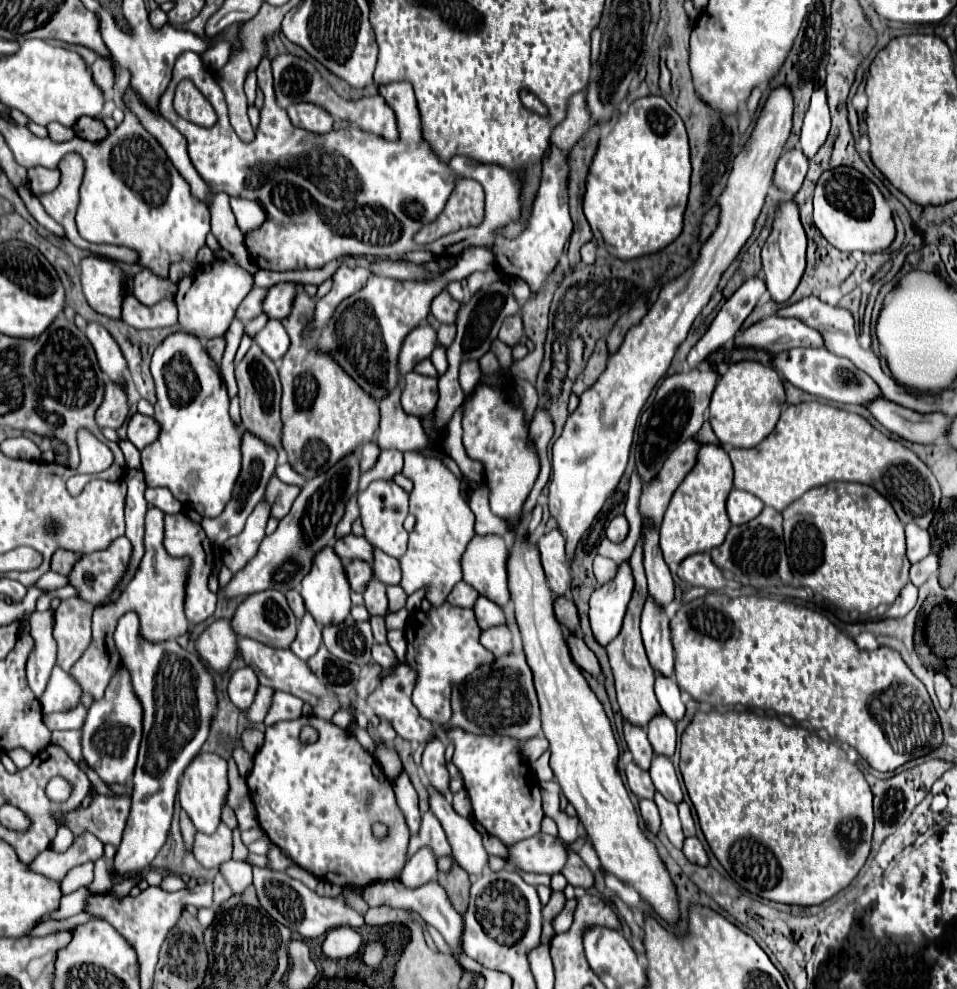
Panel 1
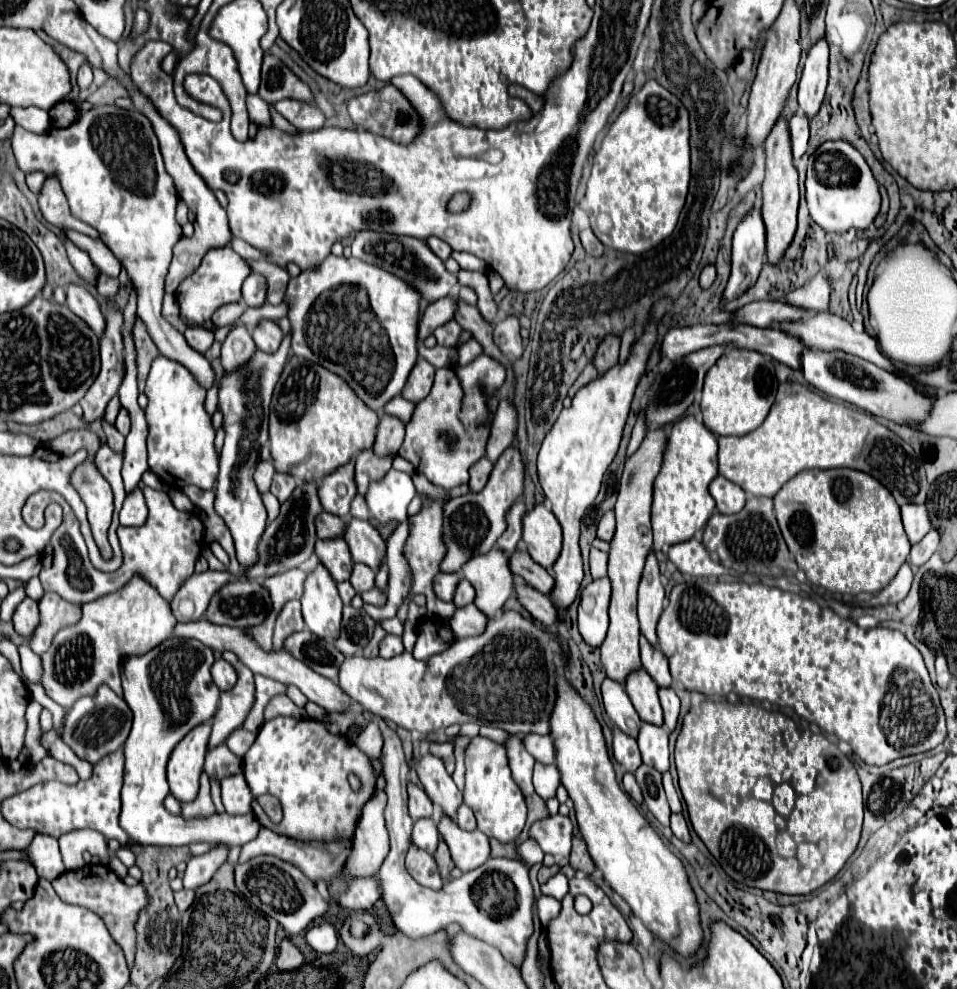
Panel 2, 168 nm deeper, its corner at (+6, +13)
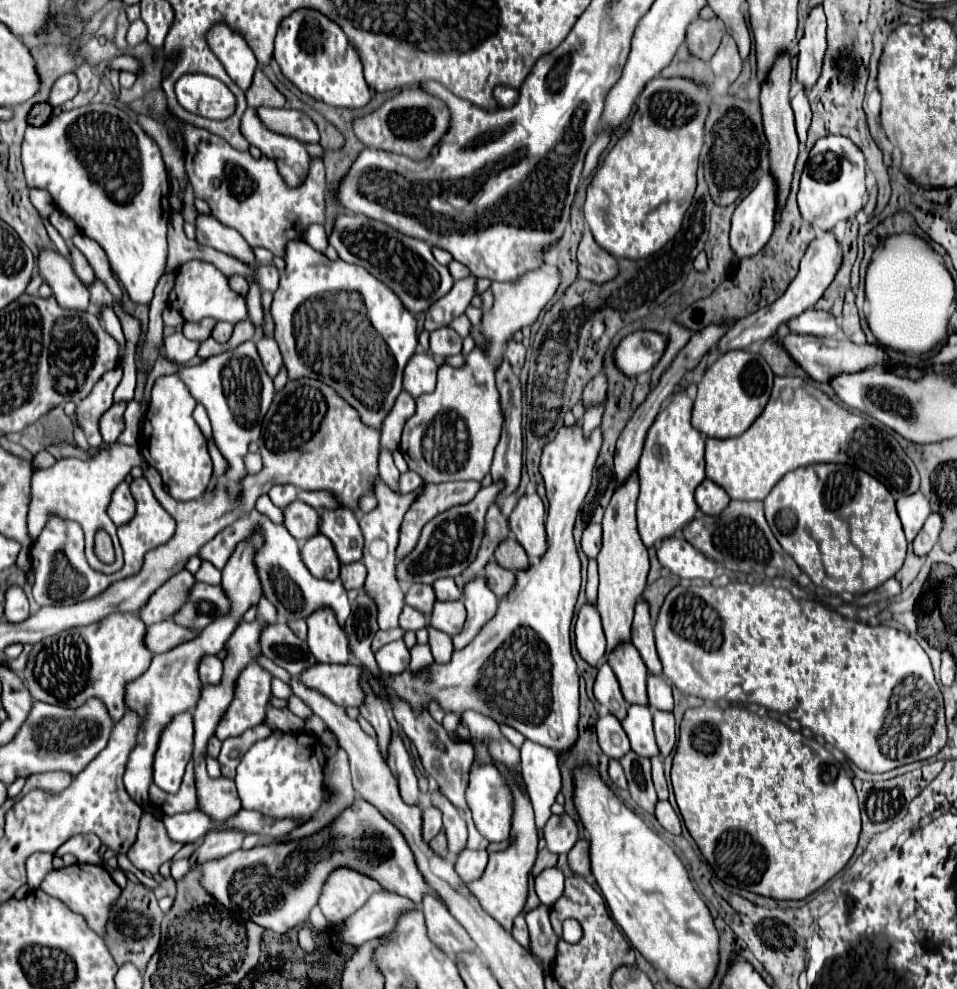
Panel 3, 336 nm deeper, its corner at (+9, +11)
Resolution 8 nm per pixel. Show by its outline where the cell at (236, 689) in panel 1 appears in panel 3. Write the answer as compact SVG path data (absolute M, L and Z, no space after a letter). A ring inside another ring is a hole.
M215 655L209 657L201 657L199 661L199 679L203 685L215 685L217 681L221 681L223 675L223 665Z

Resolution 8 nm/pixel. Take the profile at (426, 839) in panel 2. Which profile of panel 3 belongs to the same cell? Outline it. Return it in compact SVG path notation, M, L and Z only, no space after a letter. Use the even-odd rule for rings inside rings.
M429 807L423 811L423 837L425 841L431 841L443 827L443 821L441 821L441 811L437 807Z

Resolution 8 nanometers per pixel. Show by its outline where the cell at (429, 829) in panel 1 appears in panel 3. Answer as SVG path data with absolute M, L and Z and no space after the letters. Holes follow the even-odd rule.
M393 733L393 741L389 743L389 759L387 759L389 769L393 771L393 775L399 779L399 787L401 787L401 797L407 803L417 803L417 795L419 795L419 787L417 787L417 777L411 765L411 757L401 741L401 737L397 733Z

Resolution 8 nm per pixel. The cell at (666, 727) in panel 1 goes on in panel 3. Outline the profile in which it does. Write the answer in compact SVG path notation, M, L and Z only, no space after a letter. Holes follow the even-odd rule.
M621 643L607 655L607 661L609 665L613 665L625 701L647 705L647 669L637 649L631 643Z

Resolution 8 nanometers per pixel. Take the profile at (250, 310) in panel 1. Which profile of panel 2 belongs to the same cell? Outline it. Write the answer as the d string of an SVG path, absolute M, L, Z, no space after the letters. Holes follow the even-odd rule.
M240 301L240 303L228 303L228 305L224 305L224 307L220 307L214 315L212 315L212 321L214 321L214 325L218 327L224 327L224 325L232 325L234 321L238 321L240 319L240 315L244 313L244 309L246 309L246 305Z

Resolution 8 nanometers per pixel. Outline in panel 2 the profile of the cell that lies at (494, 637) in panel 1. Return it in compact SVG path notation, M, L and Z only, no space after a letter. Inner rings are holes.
M468 605L456 609L456 613L450 619L450 627L456 633L456 637L474 637L484 631L488 621L488 615L480 613L476 605Z

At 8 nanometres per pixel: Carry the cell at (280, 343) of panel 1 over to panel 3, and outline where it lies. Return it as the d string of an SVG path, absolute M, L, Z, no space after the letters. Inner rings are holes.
M267 335L257 337L257 351L261 355L261 361L263 361L263 367L265 367L267 375L271 379L275 379L277 373L281 371L281 367L283 367L283 359L281 359L281 353L279 353L279 347L277 347L275 339L267 337Z

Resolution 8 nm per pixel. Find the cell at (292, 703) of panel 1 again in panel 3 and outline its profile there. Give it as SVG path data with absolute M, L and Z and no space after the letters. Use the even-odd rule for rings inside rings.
M249 663L235 681L235 695L223 713L215 737L225 741L227 737L241 735L245 729L263 723L265 707L271 695L271 675L255 663Z

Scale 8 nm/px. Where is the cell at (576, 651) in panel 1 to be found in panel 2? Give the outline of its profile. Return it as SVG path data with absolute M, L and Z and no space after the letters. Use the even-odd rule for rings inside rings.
M518 587L518 599L532 613L532 617L542 621L542 625L552 627L552 625L556 625L560 621L558 609L550 601L548 595L542 595L532 587Z

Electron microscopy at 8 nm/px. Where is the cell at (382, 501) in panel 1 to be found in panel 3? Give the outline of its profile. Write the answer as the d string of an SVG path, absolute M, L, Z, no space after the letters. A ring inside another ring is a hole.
M407 471L407 473L401 475L401 481L399 481L401 493L413 493L413 491L417 491L421 485L423 485L423 479L421 479L417 473Z

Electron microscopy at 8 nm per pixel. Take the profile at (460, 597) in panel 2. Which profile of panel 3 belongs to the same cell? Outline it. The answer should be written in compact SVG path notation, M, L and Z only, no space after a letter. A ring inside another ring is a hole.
M437 579L433 583L433 591L437 601L451 601L451 599L461 599L461 591L455 585L453 579Z

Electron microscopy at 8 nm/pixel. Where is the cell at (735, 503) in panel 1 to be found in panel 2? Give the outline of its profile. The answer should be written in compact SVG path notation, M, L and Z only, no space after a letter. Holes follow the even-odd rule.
M720 475L710 483L710 495L714 497L716 509L720 513L736 513L746 503L746 491Z

